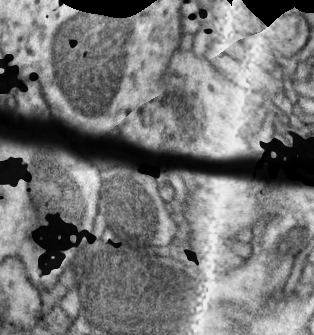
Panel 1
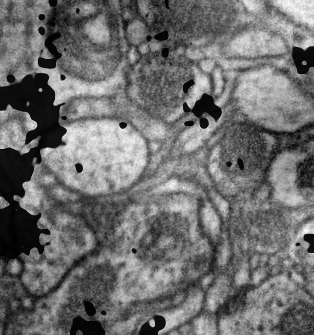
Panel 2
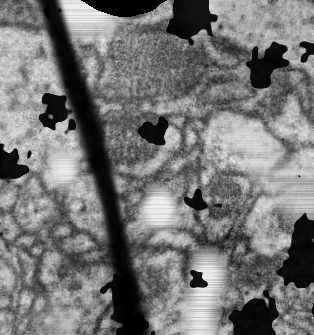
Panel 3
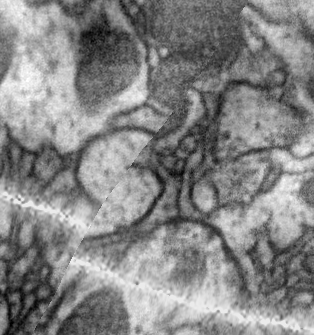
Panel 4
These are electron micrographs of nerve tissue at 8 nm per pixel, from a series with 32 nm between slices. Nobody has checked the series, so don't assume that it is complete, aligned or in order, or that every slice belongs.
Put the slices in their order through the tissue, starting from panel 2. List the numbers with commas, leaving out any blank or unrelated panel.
2, 3, 4, 1

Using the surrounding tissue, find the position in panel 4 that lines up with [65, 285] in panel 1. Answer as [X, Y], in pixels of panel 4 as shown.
[130, 4]

